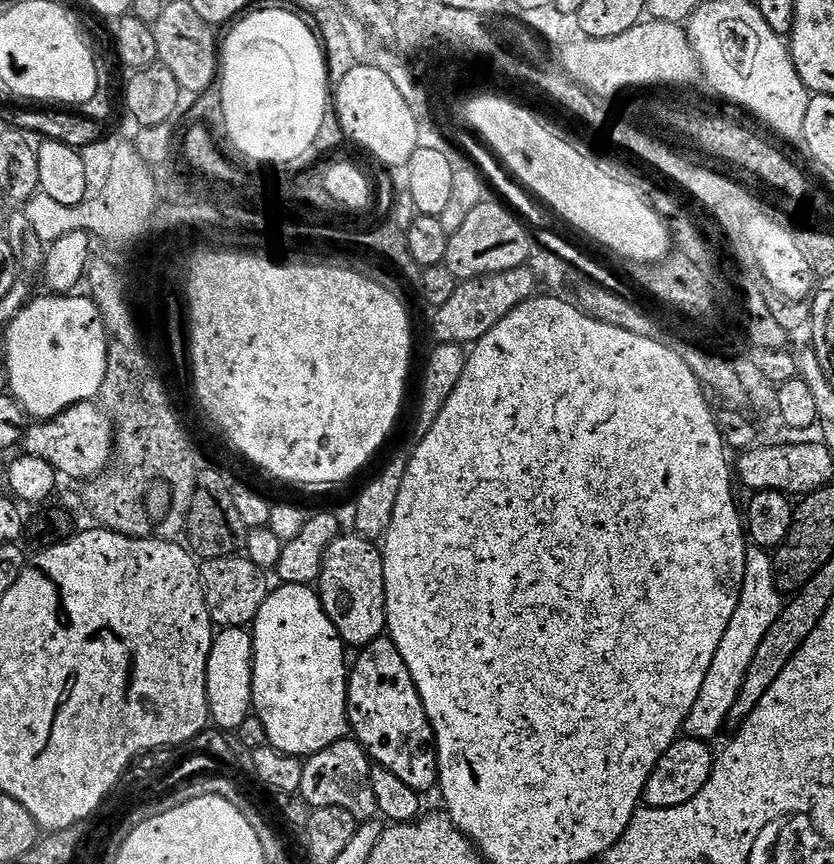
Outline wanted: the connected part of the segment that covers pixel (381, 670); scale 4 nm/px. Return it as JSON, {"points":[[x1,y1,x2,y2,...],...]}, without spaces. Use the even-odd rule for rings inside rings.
{"points":[[376,638,373,639,372,643,365,644,363,647,359,649,360,657,356,660,356,665,353,663,350,668,350,675,348,678,348,723,350,725,350,732,355,739,359,740,361,744,364,745,368,755,371,757,373,761,377,765,385,764,388,768,397,768,399,775,404,778,408,778,408,775,412,772,412,764,410,761,404,757,404,751,408,748,408,739,412,736,412,727,415,726,416,720,412,715,415,712,418,712,418,709,421,707,420,698,416,694,416,683,412,681,412,675,410,674,410,670,406,666,406,662,402,658,402,654,395,650,389,650,389,652,384,652,384,644,383,639]]}

